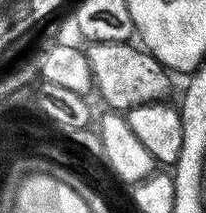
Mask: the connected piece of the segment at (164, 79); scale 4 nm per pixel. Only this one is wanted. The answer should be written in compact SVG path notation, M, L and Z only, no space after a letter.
M136 42L90 43L87 47L90 71L93 73L95 91L105 98L106 108L117 113L127 113L141 103L152 103L166 98L169 91L170 72L155 56Z

